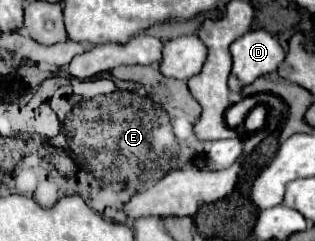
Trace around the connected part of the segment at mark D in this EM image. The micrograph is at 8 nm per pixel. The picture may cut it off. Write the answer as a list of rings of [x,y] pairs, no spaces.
[[[250,30],[246,32],[244,36],[240,36],[238,40],[232,42],[230,46],[230,54],[232,54],[232,74],[230,74],[230,80],[228,80],[228,86],[230,86],[230,92],[234,94],[242,94],[242,88],[252,84],[256,78],[264,76],[264,74],[270,74],[274,72],[282,60],[284,60],[284,50],[278,42],[278,38],[266,30]]]

